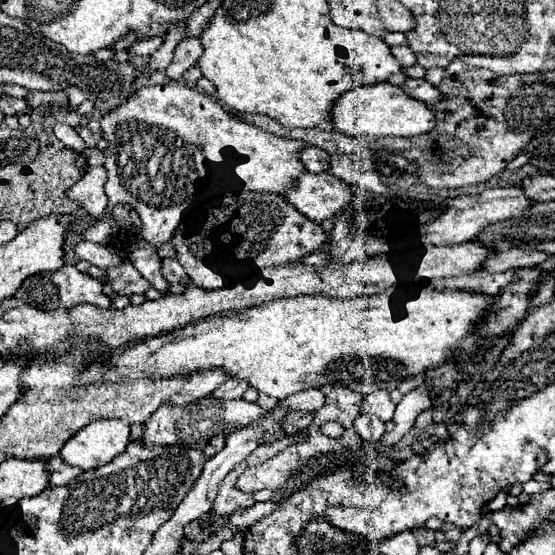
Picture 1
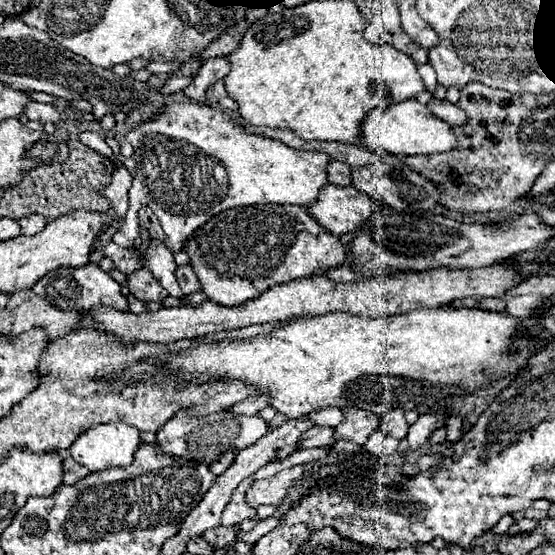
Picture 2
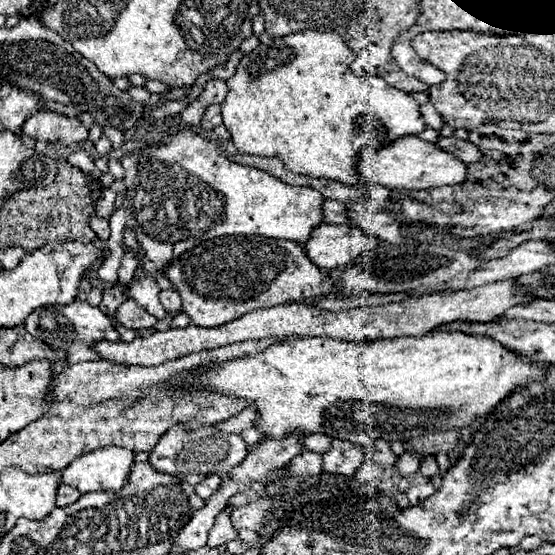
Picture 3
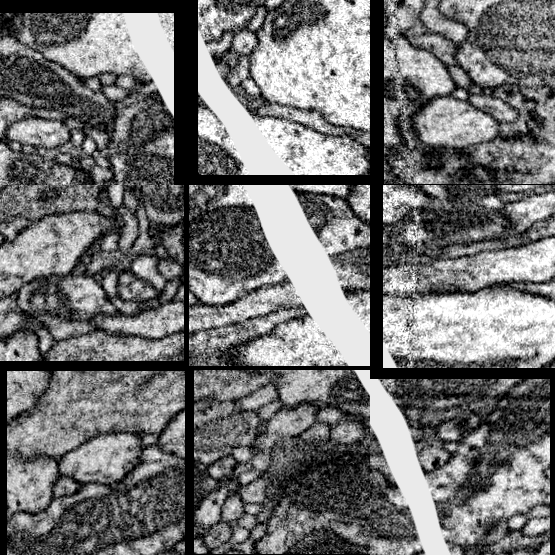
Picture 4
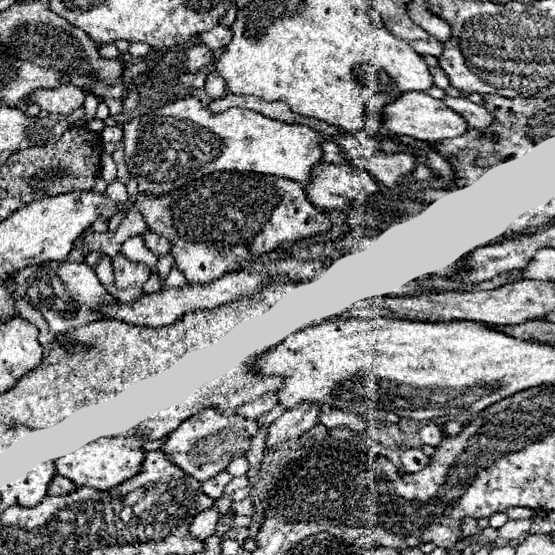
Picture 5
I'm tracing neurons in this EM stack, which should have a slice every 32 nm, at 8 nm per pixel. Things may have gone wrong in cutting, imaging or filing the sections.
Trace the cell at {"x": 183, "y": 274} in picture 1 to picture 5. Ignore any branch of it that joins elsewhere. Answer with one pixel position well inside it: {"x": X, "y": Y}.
{"x": 158, "y": 244}

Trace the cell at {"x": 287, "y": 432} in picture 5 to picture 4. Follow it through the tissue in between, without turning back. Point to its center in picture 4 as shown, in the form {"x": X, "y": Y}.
{"x": 288, "y": 422}

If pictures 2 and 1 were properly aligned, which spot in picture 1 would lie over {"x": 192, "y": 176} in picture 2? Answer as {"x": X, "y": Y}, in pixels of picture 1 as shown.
{"x": 173, "y": 163}

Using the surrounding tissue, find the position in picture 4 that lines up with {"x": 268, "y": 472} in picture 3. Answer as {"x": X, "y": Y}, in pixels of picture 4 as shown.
{"x": 278, "y": 447}

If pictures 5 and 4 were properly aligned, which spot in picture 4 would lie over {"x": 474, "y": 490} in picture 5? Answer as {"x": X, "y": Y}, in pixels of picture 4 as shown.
{"x": 493, "y": 487}

